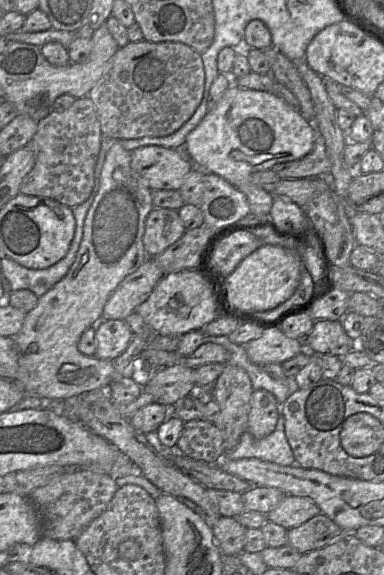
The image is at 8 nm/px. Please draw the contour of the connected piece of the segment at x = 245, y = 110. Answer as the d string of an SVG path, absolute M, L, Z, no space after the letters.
M232 84L223 94L215 107L207 112L200 123L187 135L184 149L194 167L224 178L248 199L250 212L263 216L256 222L260 226L273 224L269 213L273 204L273 195L259 188L251 181L251 175L271 170L275 165L293 160L299 160L311 152L315 141L315 126L312 121L302 116L300 111L294 110L283 99L272 92L256 91L240 88Z

